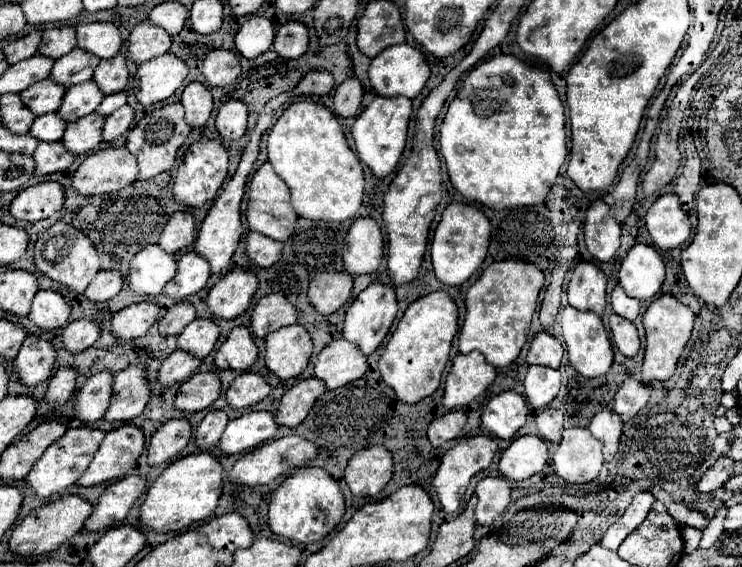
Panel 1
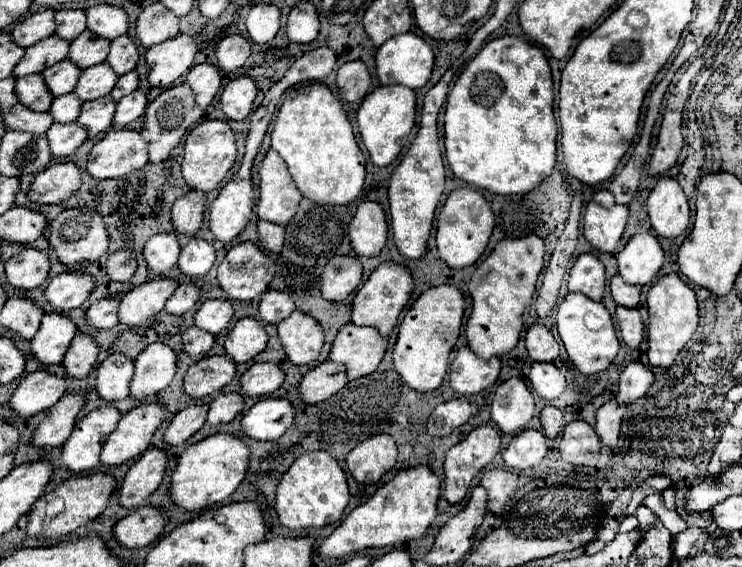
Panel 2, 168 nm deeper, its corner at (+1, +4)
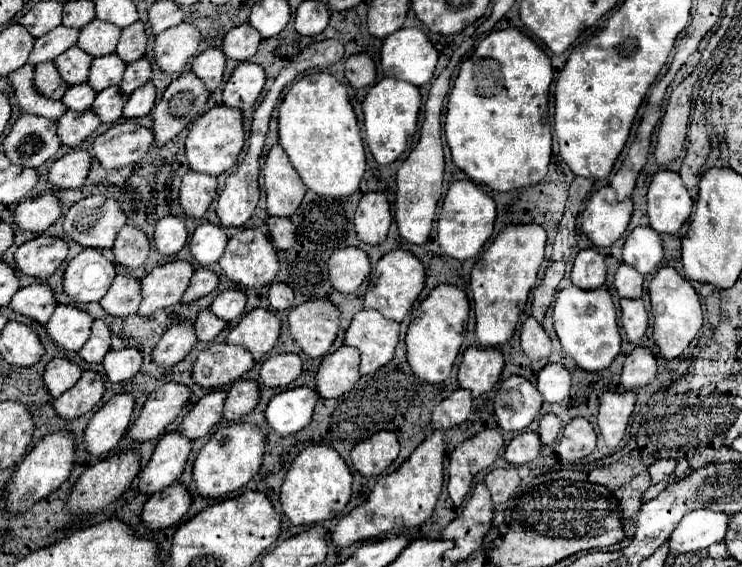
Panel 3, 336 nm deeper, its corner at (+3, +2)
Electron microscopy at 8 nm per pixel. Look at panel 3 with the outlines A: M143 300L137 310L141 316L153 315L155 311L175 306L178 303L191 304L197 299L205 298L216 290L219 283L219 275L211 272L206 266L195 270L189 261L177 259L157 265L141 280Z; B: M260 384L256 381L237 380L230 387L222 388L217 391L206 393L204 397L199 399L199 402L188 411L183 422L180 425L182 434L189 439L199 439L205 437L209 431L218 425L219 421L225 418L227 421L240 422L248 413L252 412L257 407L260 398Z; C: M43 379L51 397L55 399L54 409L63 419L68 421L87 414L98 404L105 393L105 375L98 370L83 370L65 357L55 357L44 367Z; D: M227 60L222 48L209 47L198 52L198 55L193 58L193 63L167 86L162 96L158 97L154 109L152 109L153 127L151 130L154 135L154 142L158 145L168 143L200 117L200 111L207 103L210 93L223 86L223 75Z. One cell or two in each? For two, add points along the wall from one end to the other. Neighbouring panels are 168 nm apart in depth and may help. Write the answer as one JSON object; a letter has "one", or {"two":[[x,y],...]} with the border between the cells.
{"A":{"two":[[194,269],[188,287],[181,298],[182,301]]},"B":{"two":[[228,387],[223,406],[223,417]]},"C":{"two":[[83,370],[79,378],[55,399]]},"D":{"two":[[187,68],[204,83],[210,92]]}}

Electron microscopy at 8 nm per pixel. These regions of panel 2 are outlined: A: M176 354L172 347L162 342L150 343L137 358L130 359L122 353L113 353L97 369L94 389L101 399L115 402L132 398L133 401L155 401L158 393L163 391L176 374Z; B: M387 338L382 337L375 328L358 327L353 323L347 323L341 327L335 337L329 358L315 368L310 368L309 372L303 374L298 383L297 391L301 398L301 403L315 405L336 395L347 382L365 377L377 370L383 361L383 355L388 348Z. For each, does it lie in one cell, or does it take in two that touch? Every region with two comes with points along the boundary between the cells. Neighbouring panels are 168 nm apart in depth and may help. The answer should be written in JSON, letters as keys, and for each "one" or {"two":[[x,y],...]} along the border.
{"A":{"two":[[134,360],[133,373],[127,392],[128,397]]},"B":{"two":[[327,360],[339,362],[345,368],[345,376],[348,381]]}}

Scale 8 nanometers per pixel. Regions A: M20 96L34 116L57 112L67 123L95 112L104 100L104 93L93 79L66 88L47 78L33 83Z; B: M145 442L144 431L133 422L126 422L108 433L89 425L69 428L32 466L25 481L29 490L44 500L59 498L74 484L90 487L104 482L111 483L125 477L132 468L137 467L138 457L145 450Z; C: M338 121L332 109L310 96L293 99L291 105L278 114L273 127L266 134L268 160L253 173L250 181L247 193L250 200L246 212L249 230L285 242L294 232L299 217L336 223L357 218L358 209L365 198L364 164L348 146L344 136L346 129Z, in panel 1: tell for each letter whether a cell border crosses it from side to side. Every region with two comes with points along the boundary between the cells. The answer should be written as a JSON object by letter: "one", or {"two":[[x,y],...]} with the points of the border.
{"A":{"two":[[67,88],[56,109],[57,111]]},"B":{"two":[[106,432],[87,469],[76,480],[77,483]]},"C":{"two":[[267,161],[288,188],[291,206],[299,216]]}}

